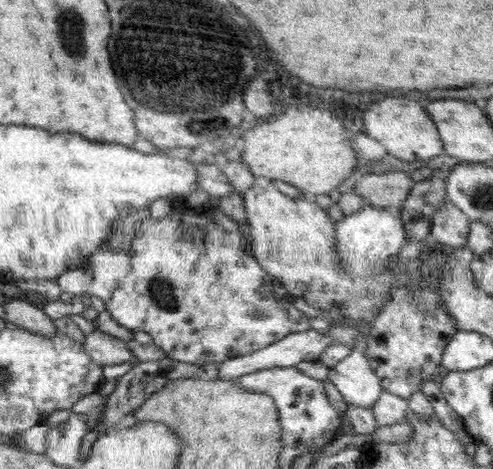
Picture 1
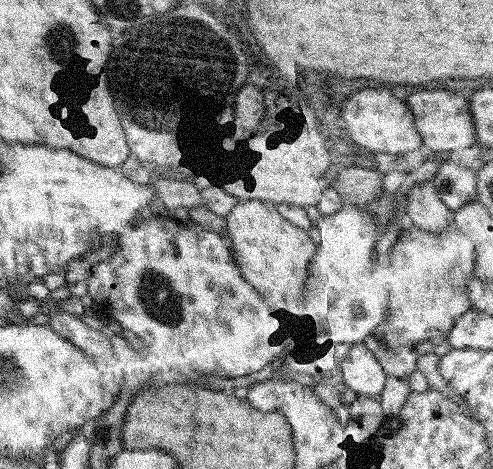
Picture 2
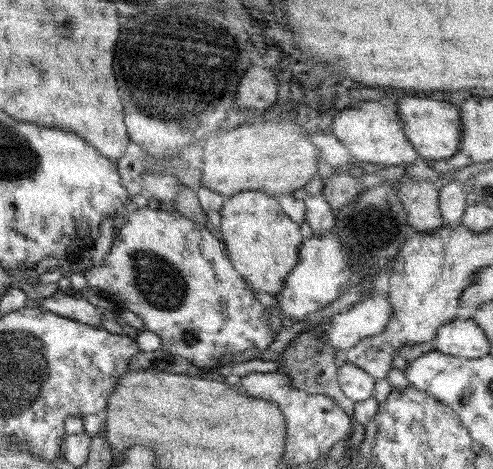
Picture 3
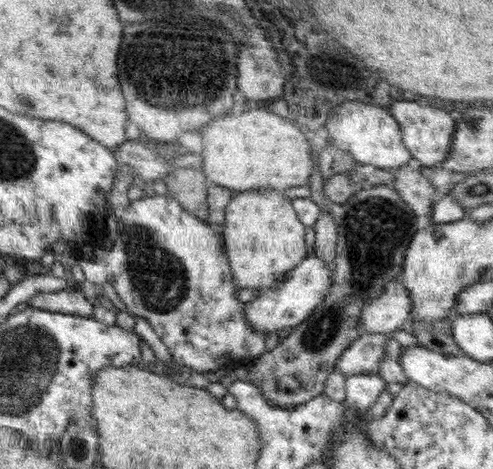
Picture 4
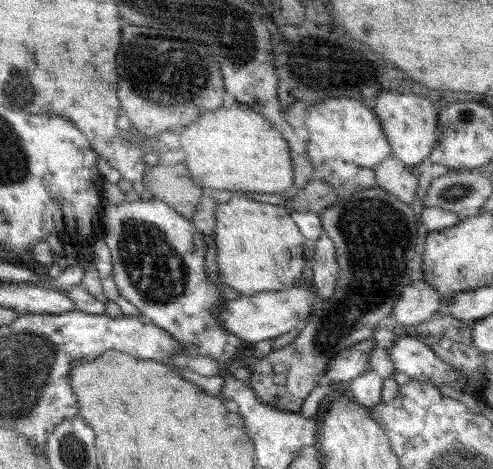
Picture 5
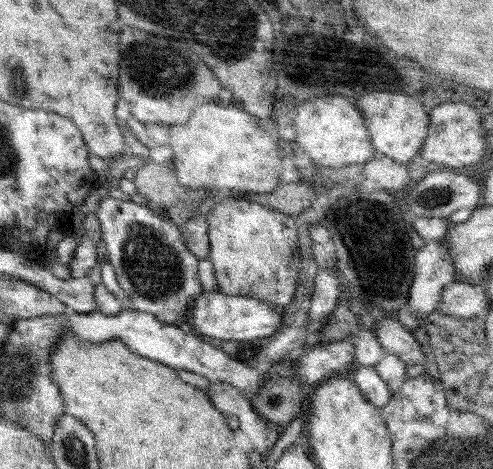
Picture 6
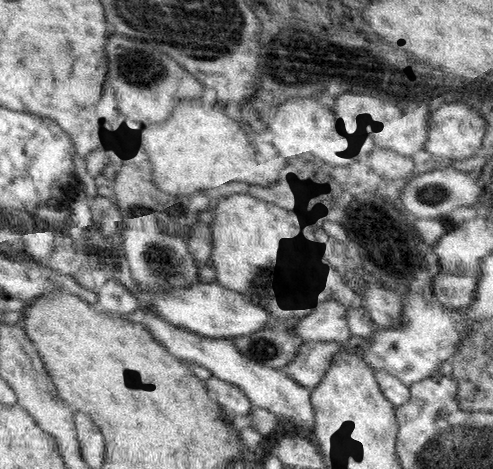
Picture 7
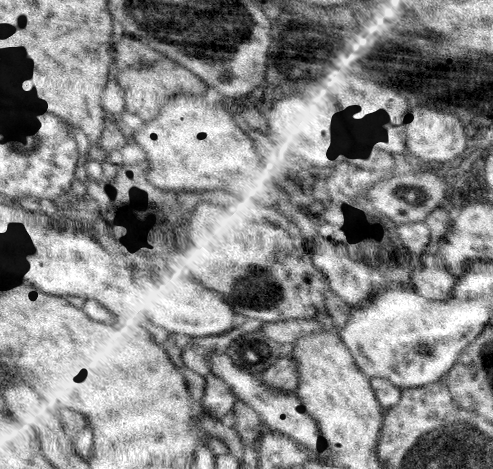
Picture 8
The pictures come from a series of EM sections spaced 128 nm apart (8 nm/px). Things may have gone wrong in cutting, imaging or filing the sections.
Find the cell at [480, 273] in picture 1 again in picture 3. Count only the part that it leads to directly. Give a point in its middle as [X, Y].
[489, 283]

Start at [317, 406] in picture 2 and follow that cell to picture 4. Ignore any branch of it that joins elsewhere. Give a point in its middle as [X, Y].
[291, 440]

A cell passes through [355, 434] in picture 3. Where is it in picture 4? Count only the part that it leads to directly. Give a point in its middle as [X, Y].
[374, 226]

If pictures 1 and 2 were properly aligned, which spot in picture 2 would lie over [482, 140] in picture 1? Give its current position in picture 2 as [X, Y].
[472, 132]

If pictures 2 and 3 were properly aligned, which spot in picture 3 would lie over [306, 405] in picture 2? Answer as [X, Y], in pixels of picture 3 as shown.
[300, 391]

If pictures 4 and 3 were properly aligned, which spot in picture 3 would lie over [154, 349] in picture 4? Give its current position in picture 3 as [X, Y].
[155, 344]

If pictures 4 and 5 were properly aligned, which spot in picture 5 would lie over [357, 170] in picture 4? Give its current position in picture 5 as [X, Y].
[353, 172]

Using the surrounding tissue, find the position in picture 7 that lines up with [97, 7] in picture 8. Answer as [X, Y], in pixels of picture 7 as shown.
[88, 7]

